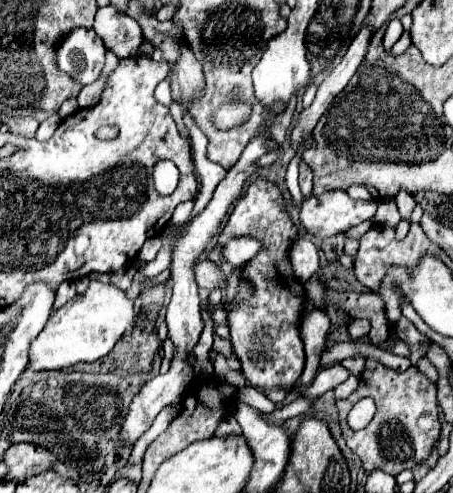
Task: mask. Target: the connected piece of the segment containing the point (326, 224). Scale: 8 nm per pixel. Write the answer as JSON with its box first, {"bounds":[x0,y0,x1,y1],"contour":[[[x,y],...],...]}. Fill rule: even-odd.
{"bounds":[299,190,375,240],"contour":[[[331,190],[321,196],[307,198],[301,206],[299,220],[309,234],[325,240],[345,232],[349,226],[371,220],[375,212],[375,200],[353,200],[343,190]]]}

